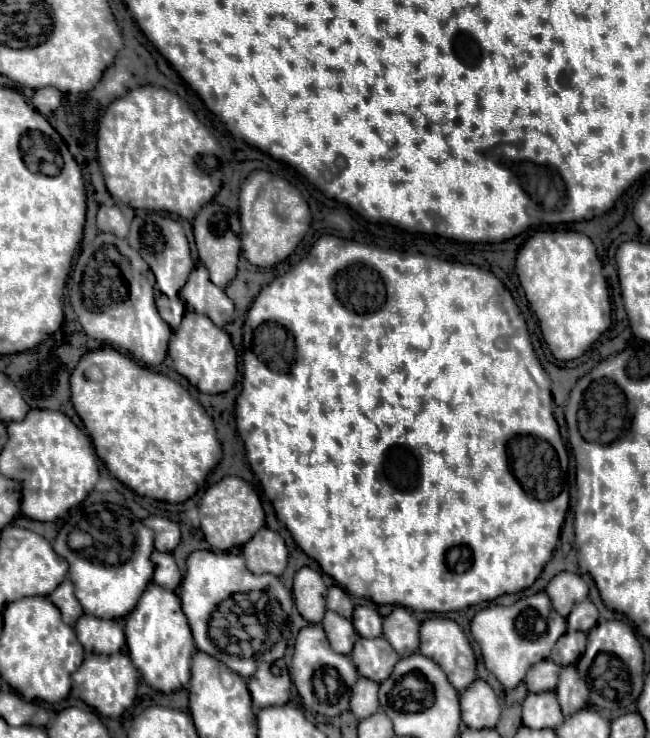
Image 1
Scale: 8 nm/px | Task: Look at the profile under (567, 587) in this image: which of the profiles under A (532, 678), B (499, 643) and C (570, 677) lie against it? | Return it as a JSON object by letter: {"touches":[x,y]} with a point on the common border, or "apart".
{"A":"apart","B":{"touches":[552,606]},"C":"apart"}

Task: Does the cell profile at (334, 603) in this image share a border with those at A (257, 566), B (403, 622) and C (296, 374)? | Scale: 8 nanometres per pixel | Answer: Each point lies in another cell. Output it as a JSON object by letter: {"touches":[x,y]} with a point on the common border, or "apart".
{"A":"apart","B":"apart","C":{"touches":[346,591]}}

